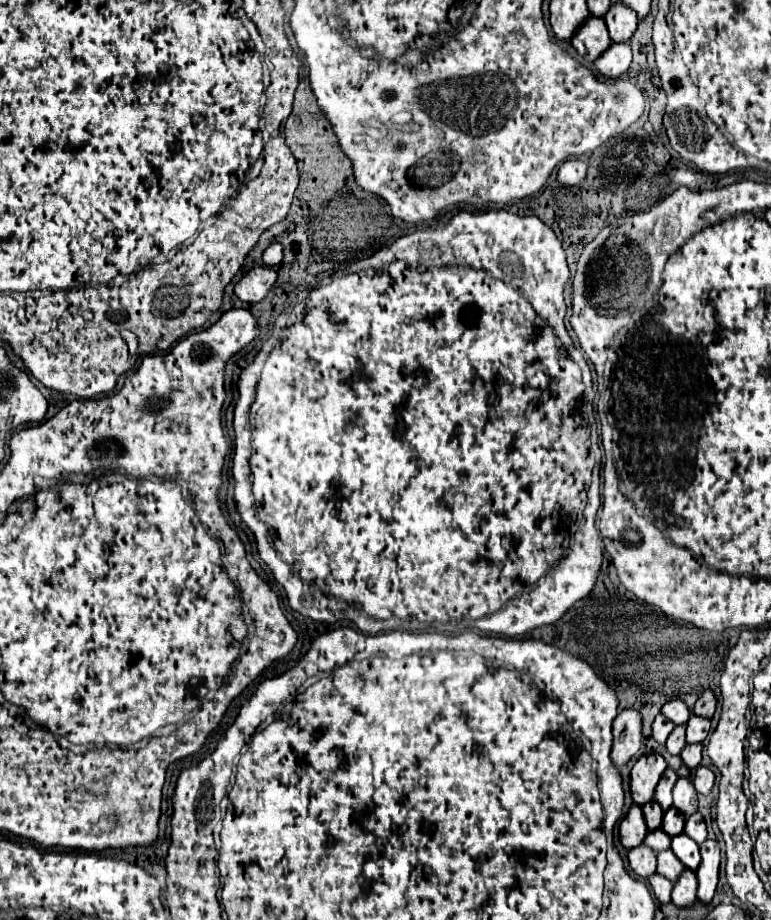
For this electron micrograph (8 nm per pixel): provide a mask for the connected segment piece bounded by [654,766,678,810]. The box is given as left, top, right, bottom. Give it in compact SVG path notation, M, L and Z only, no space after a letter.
M668 766L668 768L664 770L658 786L656 786L656 796L654 796L654 798L656 798L656 802L658 802L664 810L668 810L668 808L672 806L672 788L674 788L674 782L676 782L676 780L678 780L676 770L674 770L672 766Z

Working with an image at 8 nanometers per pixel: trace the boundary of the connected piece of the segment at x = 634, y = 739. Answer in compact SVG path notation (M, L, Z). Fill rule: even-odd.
M624 708L614 720L612 728L612 760L616 766L624 766L642 746L642 714L636 708Z

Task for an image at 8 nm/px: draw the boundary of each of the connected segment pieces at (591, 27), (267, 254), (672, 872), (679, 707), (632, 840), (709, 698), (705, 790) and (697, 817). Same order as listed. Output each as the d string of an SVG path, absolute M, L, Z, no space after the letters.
M588 14L588 22L584 22L580 30L576 30L572 44L580 56L594 62L612 44L608 28L604 26L604 18L592 18L592 14Z
M272 242L272 244L264 250L262 258L264 258L264 264L266 264L266 266L278 266L278 264L282 262L282 246L280 246L278 242Z
M662 850L658 854L658 874L666 876L668 880L676 882L676 878L680 876L680 872L684 870L684 864L676 858L676 854L672 854L672 850Z
M672 698L670 702L666 702L662 706L662 714L666 718L670 718L674 724L686 724L690 714L692 714L692 710L680 698Z
M634 804L620 822L620 842L626 850L632 850L634 846L644 842L646 832L648 832L648 826L644 822L642 808Z
M704 690L704 692L700 694L700 698L696 700L696 704L694 704L694 714L712 718L714 710L716 710L716 696L714 696L712 690Z
M696 766L694 770L694 786L700 794L710 794L714 786L714 772L708 766Z
M696 812L696 814L692 814L692 816L686 818L684 834L688 834L696 844L702 844L702 842L708 838L706 822L704 822L704 816L702 816L700 812Z

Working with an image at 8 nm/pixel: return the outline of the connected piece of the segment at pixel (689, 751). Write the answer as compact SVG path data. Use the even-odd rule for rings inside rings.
M702 742L688 744L688 746L680 752L680 756L682 756L682 760L684 760L686 766L694 768L694 766L700 764L700 760L702 760Z

